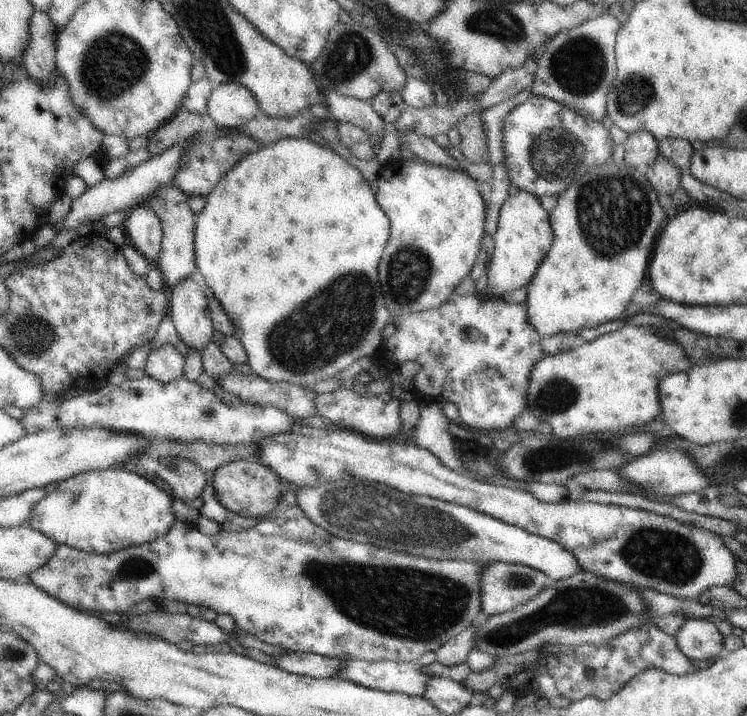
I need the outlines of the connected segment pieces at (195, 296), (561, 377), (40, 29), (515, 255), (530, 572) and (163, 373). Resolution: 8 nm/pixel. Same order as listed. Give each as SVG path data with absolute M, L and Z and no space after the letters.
M191 277L172 289L169 306L180 338L188 348L199 353L211 342L215 330L205 292L201 279Z
M626 323L620 329L599 336L591 343L584 342L582 346L580 341L577 344L580 344L578 350L541 360L533 367L531 374L527 394L529 411L552 426L552 437L555 438L576 438L590 432L632 432L634 428L638 430L646 424L658 425L662 412L660 381L674 373L688 372L695 365L678 341L661 337L652 325L635 326Z
M34 11L29 24L30 38L24 65L40 86L51 86L55 80L55 50L58 30L47 13Z
M521 190L518 195L510 195L505 200L499 211L497 231L493 235L495 249L489 256L486 270L486 296L502 298L506 292L520 290L532 280L553 245L550 215L534 193Z
M491 563L483 568L480 575L481 607L480 610L491 617L512 611L538 596L545 588L546 575L526 565L514 563Z
M173 344L164 345L150 353L144 368L145 374L162 383L167 383L183 375L184 354Z

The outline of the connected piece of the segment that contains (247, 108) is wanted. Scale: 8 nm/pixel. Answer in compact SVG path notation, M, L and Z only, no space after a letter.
M216 85L207 102L206 120L216 126L238 129L260 113L256 97L242 85Z

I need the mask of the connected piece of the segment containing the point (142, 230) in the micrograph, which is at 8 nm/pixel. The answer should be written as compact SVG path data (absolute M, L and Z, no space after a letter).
M138 205L130 210L123 222L127 236L135 249L155 266L159 259L163 228L160 219L152 212L148 205Z

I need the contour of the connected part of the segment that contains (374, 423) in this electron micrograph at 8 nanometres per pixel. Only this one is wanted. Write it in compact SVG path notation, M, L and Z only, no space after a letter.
M338 389L333 393L322 393L317 396L317 412L323 418L330 420L332 428L348 430L358 433L360 436L376 441L397 436L402 430L402 418L400 417L400 404L402 402L389 392L367 395L359 394L352 389Z

